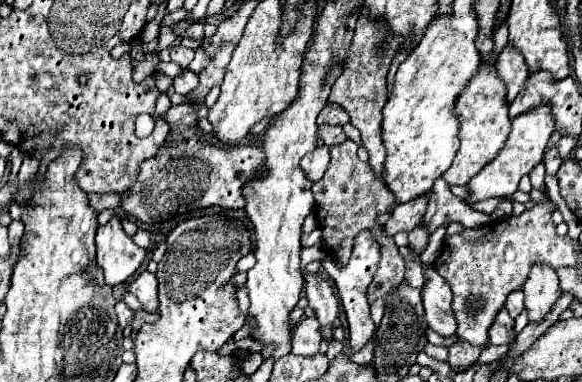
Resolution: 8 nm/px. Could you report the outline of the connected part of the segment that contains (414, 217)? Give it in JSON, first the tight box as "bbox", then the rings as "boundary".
{"bbox":[383,196,429,236],"boundary":[[[423,196],[421,200],[413,200],[409,204],[399,204],[397,208],[393,208],[389,222],[383,226],[387,236],[395,236],[397,232],[409,232],[413,230],[423,214],[425,214],[425,204],[427,204],[429,196]]]}

